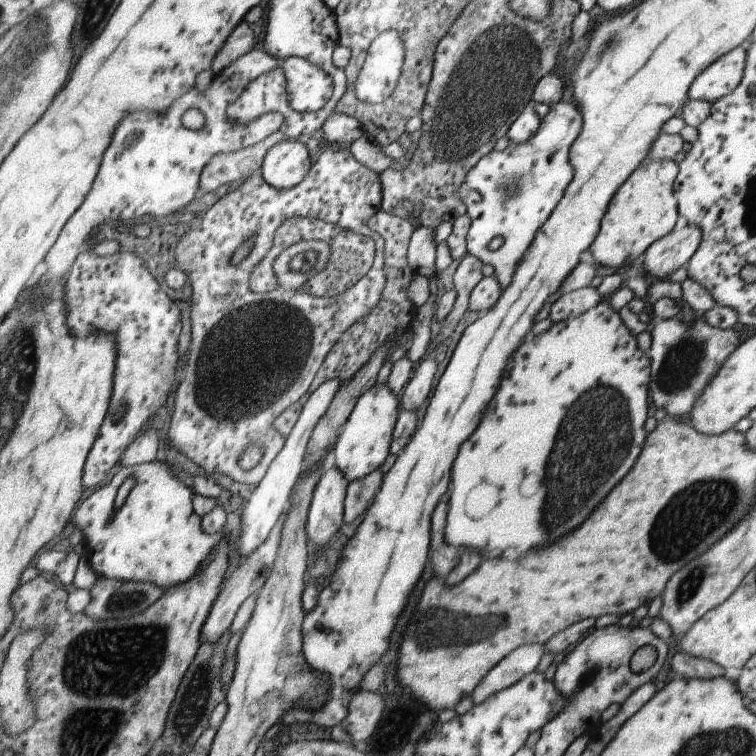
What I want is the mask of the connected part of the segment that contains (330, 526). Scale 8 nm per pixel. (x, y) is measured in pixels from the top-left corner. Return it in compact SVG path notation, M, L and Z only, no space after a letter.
M329 465L323 472L314 492L307 523L310 548L327 544L343 526L345 503L350 480L344 472Z

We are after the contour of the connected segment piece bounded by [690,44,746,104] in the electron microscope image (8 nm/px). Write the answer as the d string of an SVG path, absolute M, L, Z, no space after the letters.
M743 44L710 64L693 81L690 88L690 99L705 99L713 104L733 92L739 86L742 77L745 55L746 47Z

